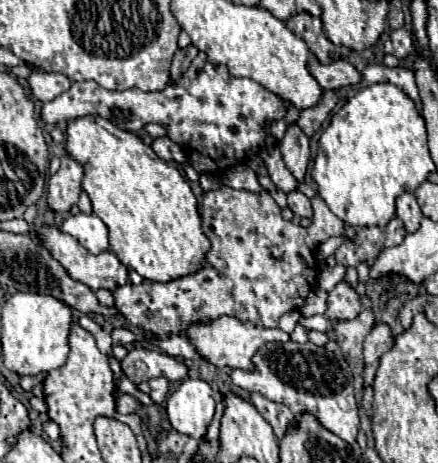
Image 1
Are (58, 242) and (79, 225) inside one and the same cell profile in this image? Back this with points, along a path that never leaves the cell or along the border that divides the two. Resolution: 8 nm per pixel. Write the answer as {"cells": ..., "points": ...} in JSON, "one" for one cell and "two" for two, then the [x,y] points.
{"cells":"two","points":[[59,228],[64,234],[70,234],[70,236],[76,238],[92,254],[100,254],[100,252],[109,249]]}

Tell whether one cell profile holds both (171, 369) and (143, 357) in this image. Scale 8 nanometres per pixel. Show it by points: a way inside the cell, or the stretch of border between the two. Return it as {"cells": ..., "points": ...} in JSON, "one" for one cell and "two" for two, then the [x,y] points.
{"cells":"one","points":[[167,362]]}

